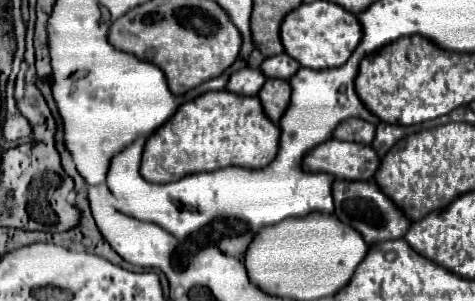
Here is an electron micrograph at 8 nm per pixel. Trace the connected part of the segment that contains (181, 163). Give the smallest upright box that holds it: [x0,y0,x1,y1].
[140,90,280,184]

